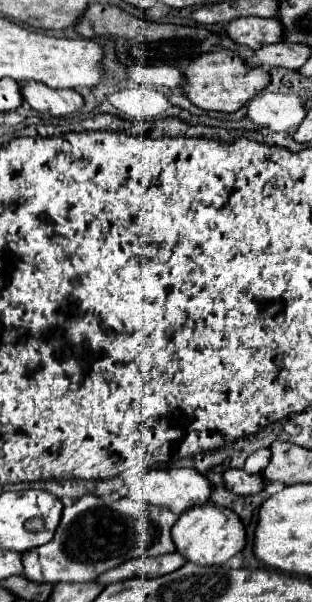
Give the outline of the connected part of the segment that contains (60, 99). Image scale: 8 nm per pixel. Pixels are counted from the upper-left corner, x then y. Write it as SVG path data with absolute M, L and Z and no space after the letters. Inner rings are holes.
M24 82L20 94L32 110L52 116L66 116L84 104L76 90L48 90L48 86L40 86L40 82Z

